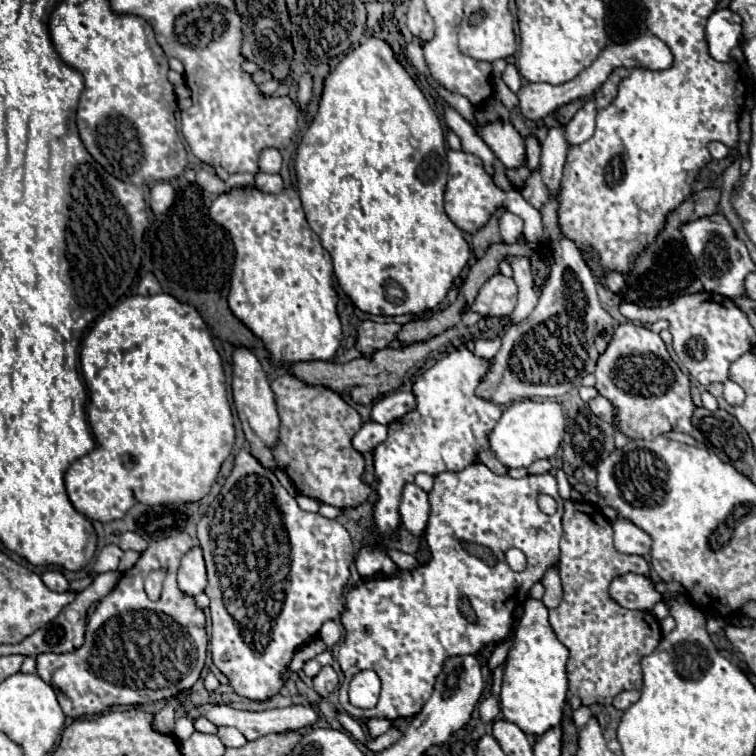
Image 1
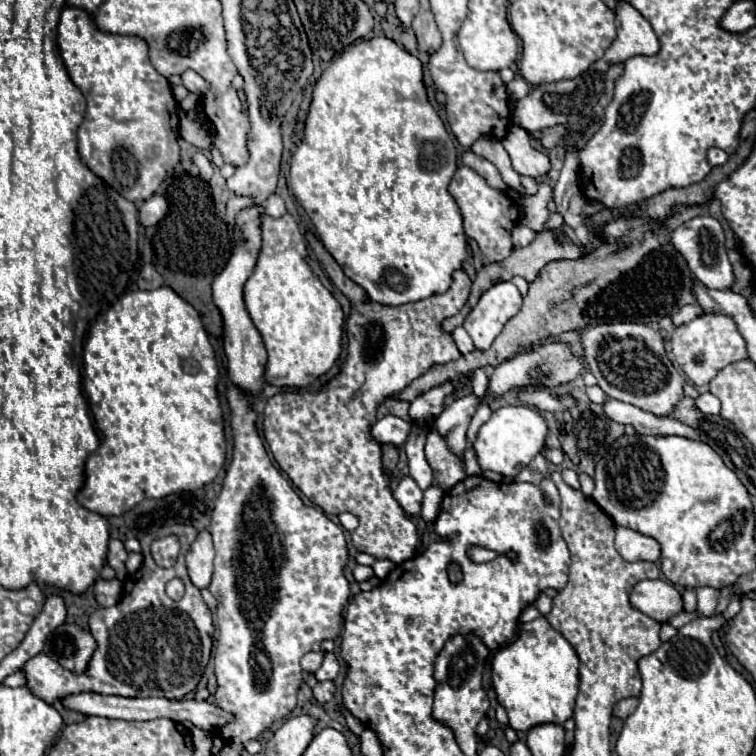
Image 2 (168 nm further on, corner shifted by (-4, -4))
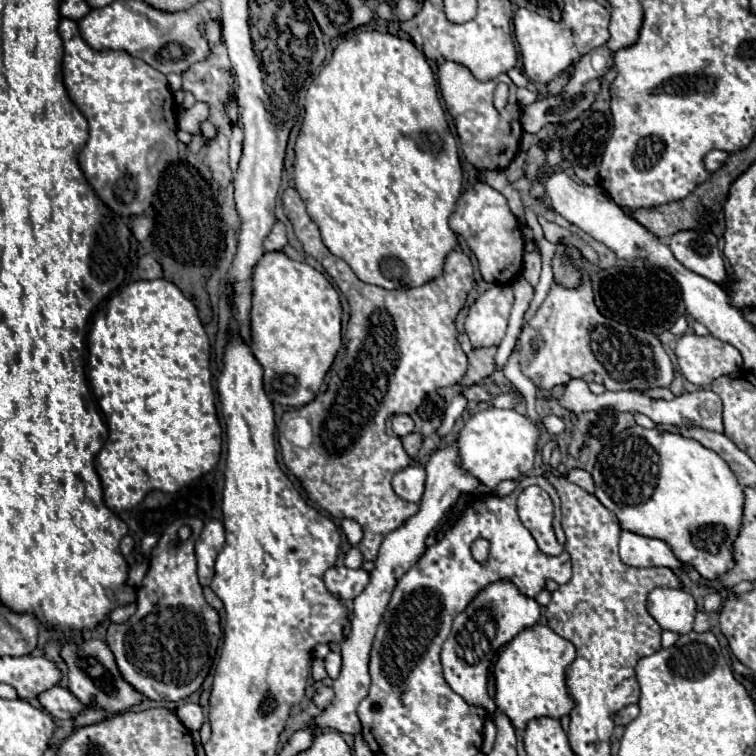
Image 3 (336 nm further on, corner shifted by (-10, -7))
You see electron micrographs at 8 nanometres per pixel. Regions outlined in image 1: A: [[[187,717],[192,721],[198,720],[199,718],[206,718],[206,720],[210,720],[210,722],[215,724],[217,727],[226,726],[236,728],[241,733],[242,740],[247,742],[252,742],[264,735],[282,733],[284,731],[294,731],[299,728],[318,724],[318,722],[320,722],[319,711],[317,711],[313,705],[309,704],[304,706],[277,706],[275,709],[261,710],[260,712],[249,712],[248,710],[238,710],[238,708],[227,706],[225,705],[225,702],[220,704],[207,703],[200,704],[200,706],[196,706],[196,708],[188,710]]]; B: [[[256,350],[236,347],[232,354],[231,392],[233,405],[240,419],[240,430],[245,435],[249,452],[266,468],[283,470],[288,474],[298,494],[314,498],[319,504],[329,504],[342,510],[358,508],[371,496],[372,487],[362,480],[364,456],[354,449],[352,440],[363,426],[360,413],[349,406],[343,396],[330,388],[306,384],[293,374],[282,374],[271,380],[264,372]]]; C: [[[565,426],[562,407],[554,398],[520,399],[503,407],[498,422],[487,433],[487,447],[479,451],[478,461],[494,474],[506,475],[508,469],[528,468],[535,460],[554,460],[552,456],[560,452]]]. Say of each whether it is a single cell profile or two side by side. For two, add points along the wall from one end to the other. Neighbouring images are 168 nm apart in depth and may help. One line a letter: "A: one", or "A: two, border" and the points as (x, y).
A: one
B: two, border (271, 380), (270, 389), (279, 419), (277, 435), (271, 446), (271, 454), (277, 468)
C: two, border (486, 448), (503, 465), (509, 468)

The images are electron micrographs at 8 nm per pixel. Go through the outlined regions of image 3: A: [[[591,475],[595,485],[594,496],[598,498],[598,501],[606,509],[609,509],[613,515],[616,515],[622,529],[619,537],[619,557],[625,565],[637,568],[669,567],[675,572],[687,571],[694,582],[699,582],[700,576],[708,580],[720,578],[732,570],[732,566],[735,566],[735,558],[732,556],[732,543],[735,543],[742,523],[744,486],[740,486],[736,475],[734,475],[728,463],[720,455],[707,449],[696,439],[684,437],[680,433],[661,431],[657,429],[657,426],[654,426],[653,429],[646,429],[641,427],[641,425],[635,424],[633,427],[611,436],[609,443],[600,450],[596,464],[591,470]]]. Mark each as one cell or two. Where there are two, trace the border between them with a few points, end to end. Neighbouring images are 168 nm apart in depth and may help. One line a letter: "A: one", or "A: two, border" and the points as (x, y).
A: two, border (622, 529), (663, 540), (681, 561), (695, 568), (700, 575)

